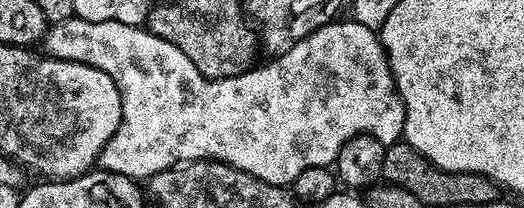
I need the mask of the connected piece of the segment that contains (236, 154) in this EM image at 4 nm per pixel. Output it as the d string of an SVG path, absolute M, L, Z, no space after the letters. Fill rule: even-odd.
M72 17L63 20L60 23L53 23L48 26L45 36L46 54L55 59L64 59L65 61L83 62L85 65L93 66L96 69L104 70L116 82L117 89L121 95L121 109L123 110L123 119L113 133L113 137L103 149L98 159L98 166L109 173L124 175L136 181L146 181L151 176L161 173L170 167L178 167L180 164L192 163L198 159L214 159L216 163L228 163L231 167L241 169L253 177L257 177L266 183L272 183L278 187L294 184L297 177L301 177L301 172L305 169L314 167L331 167L337 156L341 153L341 145L358 135L371 135L377 141L385 145L398 143L403 137L403 122L405 113L403 112L403 102L399 100L399 92L395 89L395 78L391 75L391 66L387 60L387 55L383 51L383 44L379 41L379 36L374 30L366 28L354 21L332 21L321 25L313 33L309 33L307 39L297 41L289 50L281 55L276 55L264 67L260 65L252 66L233 77L224 79L206 79L205 76L177 49L177 45L169 45L161 37L157 37L151 31L143 27L133 27L131 25L121 25L121 21L85 21L78 17Z

